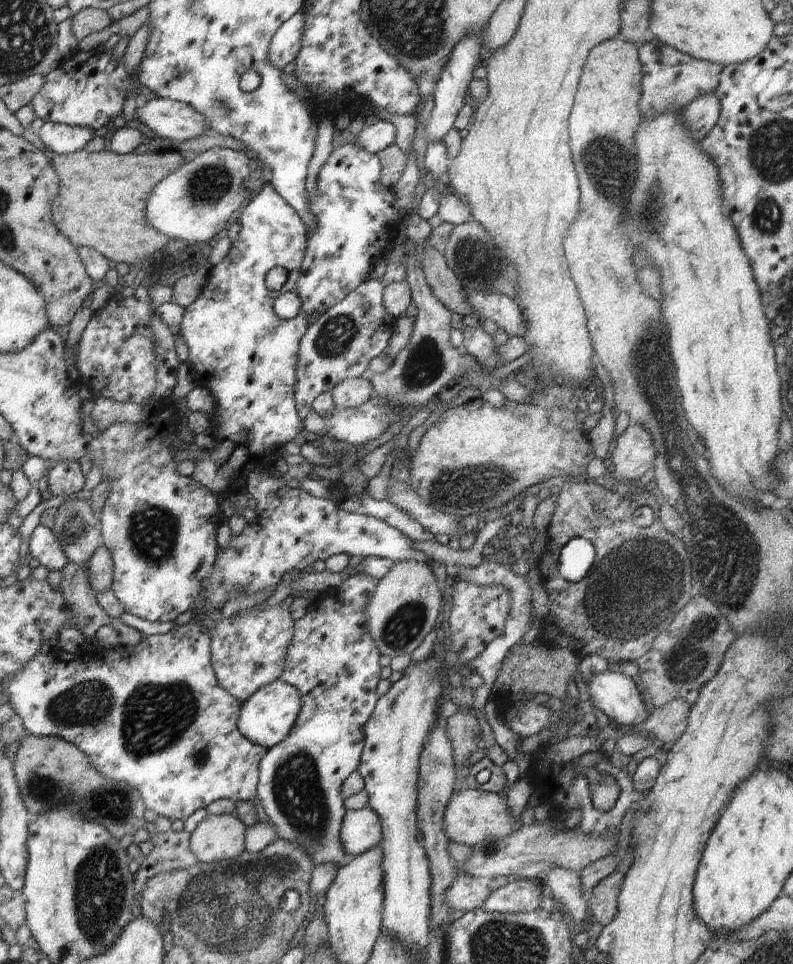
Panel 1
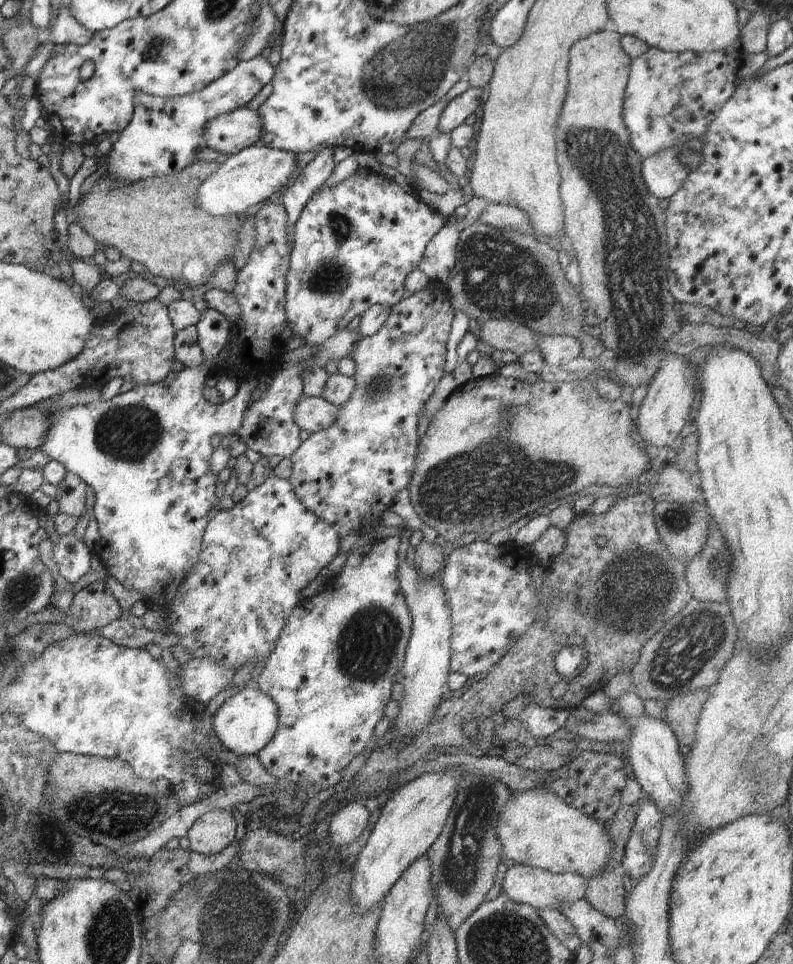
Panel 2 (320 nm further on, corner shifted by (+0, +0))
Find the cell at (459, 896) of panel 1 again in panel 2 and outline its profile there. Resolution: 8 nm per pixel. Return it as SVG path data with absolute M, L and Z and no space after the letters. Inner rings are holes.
M515 863L510 868L507 868L502 890L514 902L529 904L538 911L540 909L559 910L562 904L564 904L564 901L573 903L577 900L584 899L587 881L586 877L576 873L554 874L541 868Z

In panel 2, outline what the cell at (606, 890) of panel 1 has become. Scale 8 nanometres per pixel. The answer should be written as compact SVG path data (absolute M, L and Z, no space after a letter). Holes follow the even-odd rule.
M608 868L587 881L584 899L603 915L624 919L624 900L628 894L619 869Z

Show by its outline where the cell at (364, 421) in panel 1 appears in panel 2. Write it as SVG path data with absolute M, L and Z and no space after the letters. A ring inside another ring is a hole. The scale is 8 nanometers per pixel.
M300 395L295 404L293 419L301 430L316 432L330 426L338 416L338 407L320 397Z

